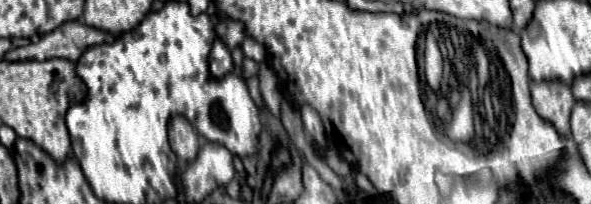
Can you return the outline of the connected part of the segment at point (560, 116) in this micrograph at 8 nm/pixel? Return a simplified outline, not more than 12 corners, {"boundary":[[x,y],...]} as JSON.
{"boundary":[[531,82],[535,112],[571,138],[575,104],[563,82]]}

